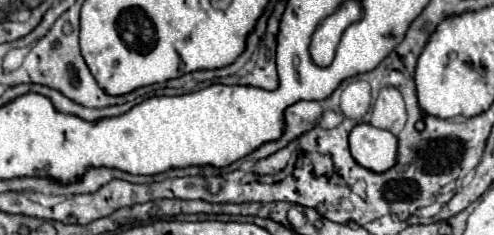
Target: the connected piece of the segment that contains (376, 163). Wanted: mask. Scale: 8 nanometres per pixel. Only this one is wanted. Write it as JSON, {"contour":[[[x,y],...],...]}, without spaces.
{"contour":[[[356,124],[350,132],[350,154],[352,158],[376,174],[394,168],[397,160],[398,141],[388,130],[372,124]]]}

